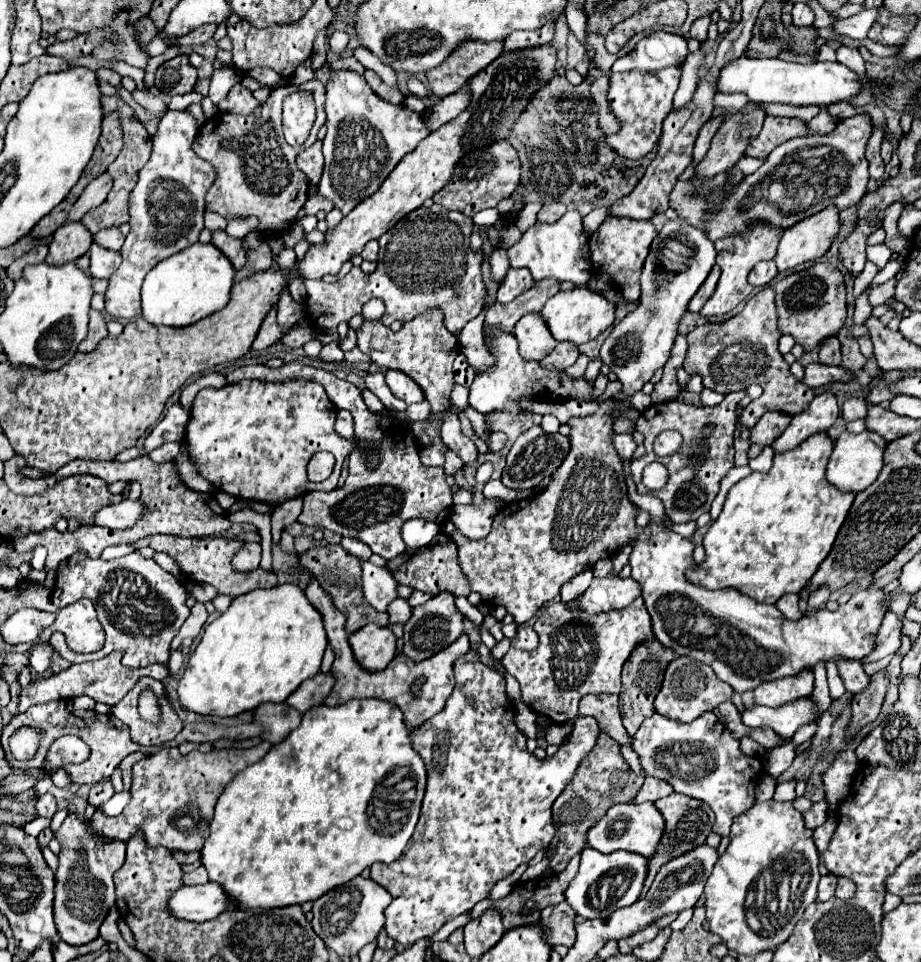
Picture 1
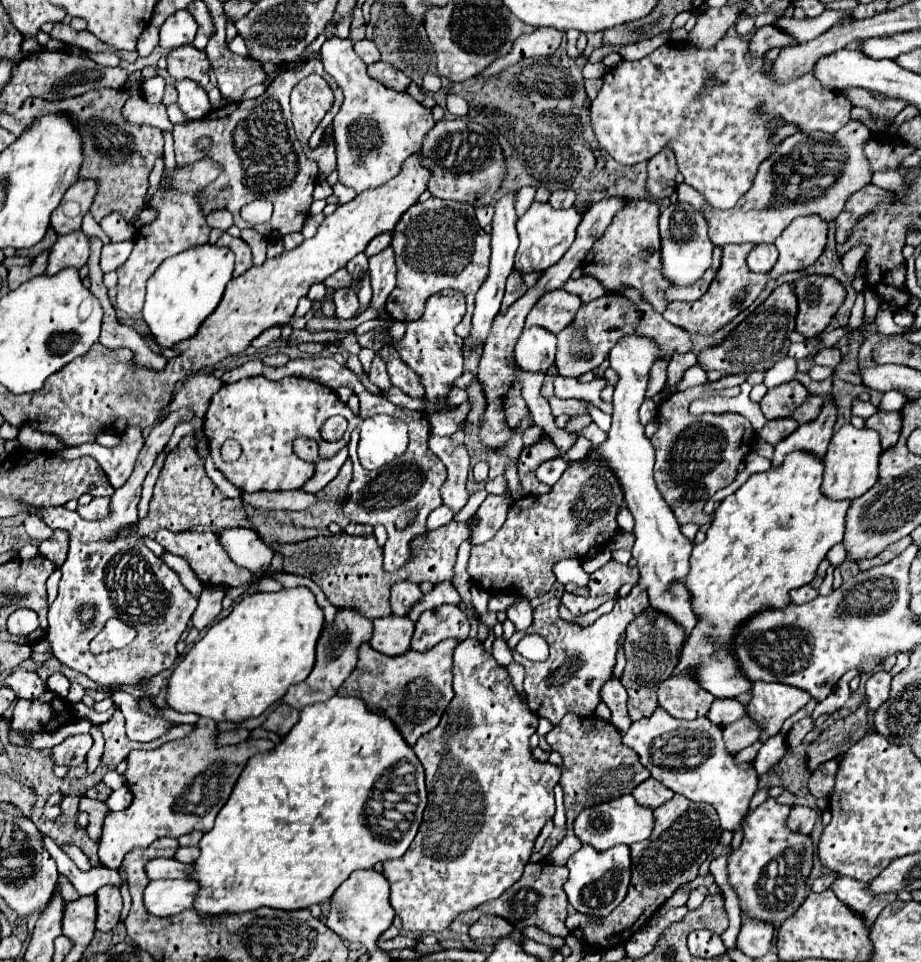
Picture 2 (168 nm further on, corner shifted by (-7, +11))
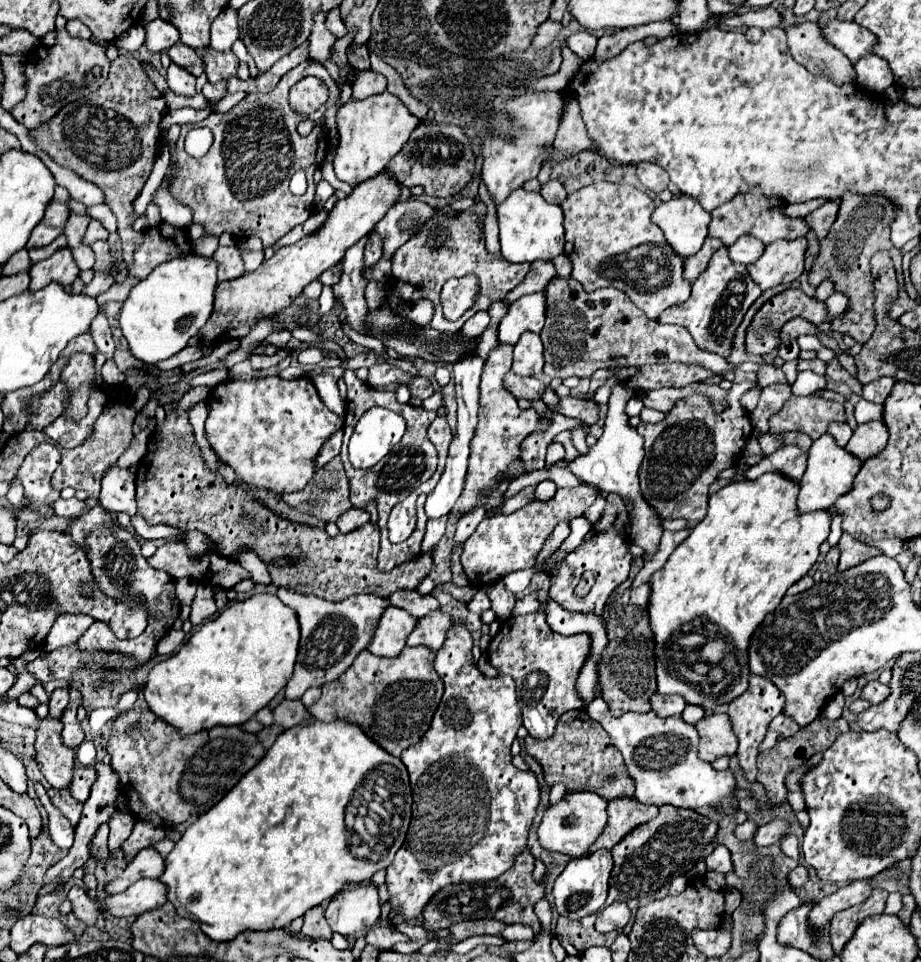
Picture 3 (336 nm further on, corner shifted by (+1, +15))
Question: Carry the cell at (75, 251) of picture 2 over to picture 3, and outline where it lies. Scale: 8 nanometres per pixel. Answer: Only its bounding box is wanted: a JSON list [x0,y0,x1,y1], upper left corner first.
[29,248,79,292]

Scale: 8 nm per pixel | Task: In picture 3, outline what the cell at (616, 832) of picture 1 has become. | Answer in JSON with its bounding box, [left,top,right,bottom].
[537,792,607,858]

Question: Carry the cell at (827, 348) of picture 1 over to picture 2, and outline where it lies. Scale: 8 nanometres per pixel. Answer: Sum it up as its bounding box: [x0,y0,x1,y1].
[815,348,841,368]

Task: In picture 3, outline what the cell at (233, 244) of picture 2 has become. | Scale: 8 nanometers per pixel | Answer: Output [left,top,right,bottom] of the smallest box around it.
[213,246,245,282]

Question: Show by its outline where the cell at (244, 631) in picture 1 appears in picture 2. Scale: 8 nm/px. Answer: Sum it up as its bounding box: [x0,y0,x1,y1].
[167,586,323,722]

